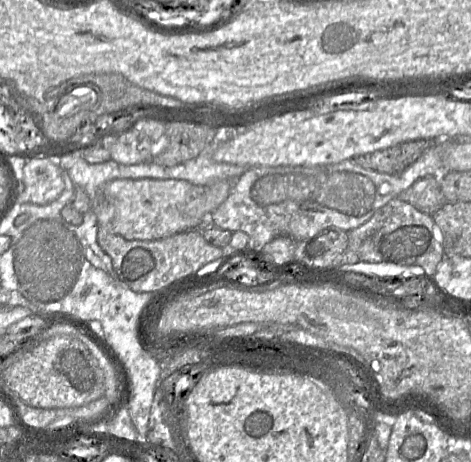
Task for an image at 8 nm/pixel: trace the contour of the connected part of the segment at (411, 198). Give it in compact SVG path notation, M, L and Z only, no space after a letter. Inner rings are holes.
M432 176L417 180L397 198L428 215L433 215L446 203L439 177Z

